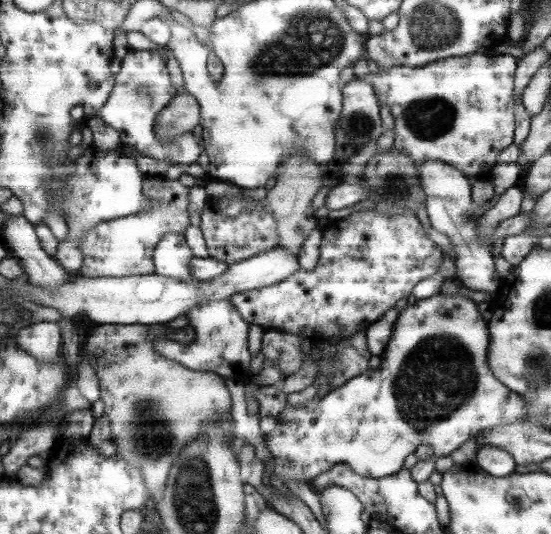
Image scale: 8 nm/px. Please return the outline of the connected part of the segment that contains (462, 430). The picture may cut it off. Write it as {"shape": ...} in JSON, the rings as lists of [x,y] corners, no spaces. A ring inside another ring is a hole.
{"shape":[[[440,292],[432,297],[419,299],[413,305],[409,304],[394,322],[394,327],[385,347],[383,354],[380,356],[380,367],[376,369],[369,368],[365,372],[359,373],[357,376],[350,378],[340,387],[329,391],[327,395],[320,395],[319,398],[311,398],[305,406],[297,408],[297,406],[287,405],[284,410],[275,416],[275,430],[271,434],[264,436],[265,444],[271,454],[271,462],[273,464],[273,476],[279,479],[291,479],[299,482],[310,482],[312,479],[325,477],[331,471],[331,468],[337,464],[347,464],[355,474],[370,478],[383,478],[397,474],[404,469],[404,461],[411,453],[415,453],[418,447],[425,444],[433,447],[436,457],[449,456],[453,450],[463,445],[467,440],[477,438],[482,432],[489,431],[491,428],[498,427],[501,424],[513,424],[515,422],[525,422],[531,420],[530,404],[528,404],[524,396],[514,393],[507,388],[490,371],[488,365],[489,352],[489,330],[487,330],[487,322],[481,318],[475,301],[461,295],[450,295]]]}

